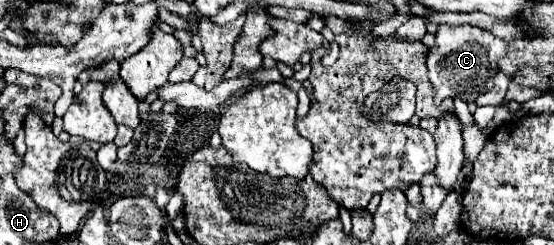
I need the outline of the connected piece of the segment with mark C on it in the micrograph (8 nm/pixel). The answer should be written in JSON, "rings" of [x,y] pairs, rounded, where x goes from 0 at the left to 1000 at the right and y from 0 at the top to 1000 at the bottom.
{"rings":[[[796,102],[785,143],[785,192],[771,216],[771,290],[774,331],[785,355],[782,404],[796,420],[800,404],[829,396],[836,412],[857,412],[861,388],[886,363],[894,306],[901,298],[901,241],[915,224],[919,176],[904,151],[886,143],[883,127],[872,127],[865,110],[850,102]]]}

